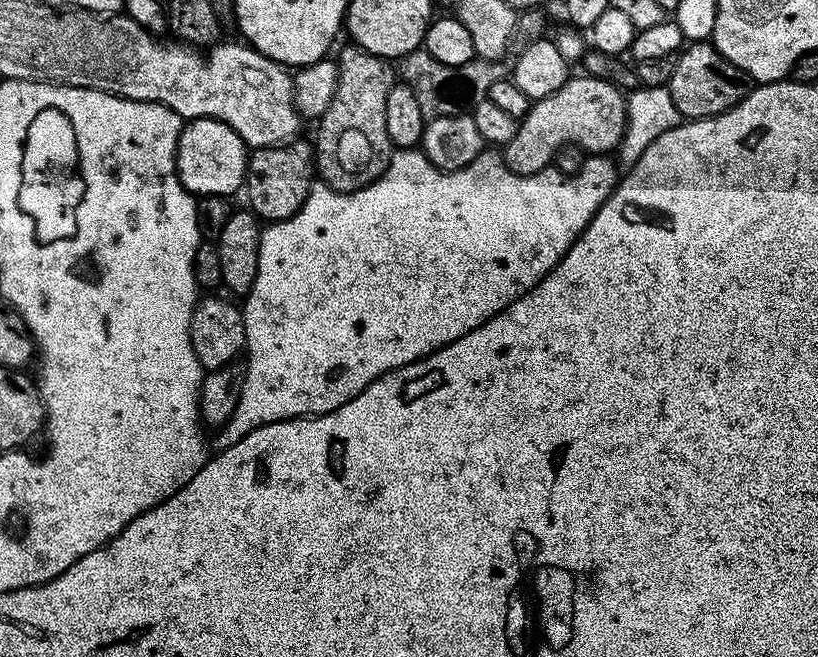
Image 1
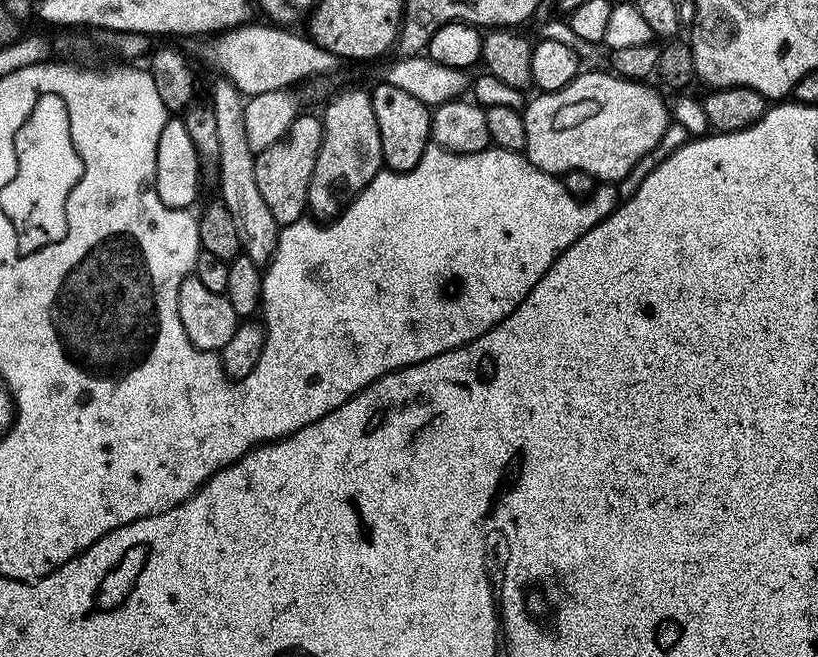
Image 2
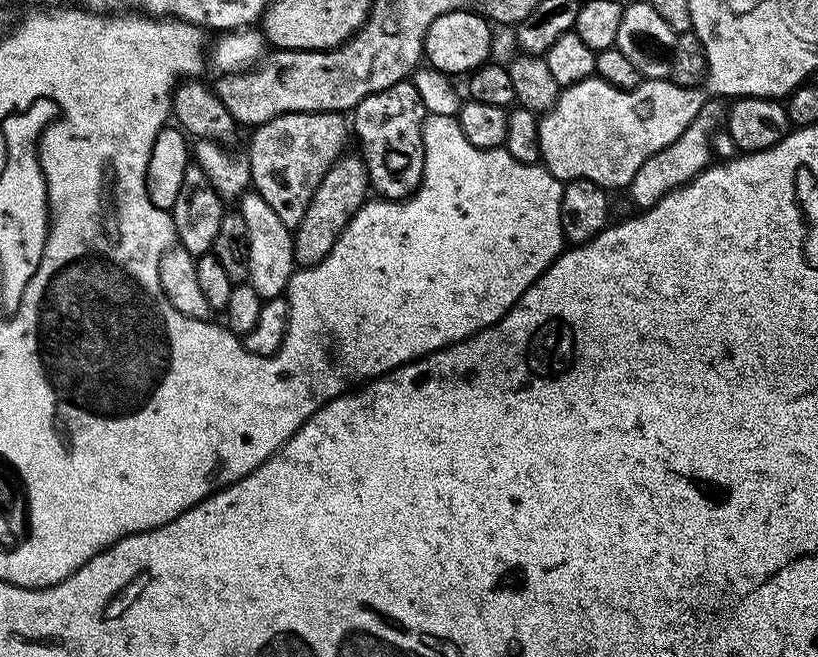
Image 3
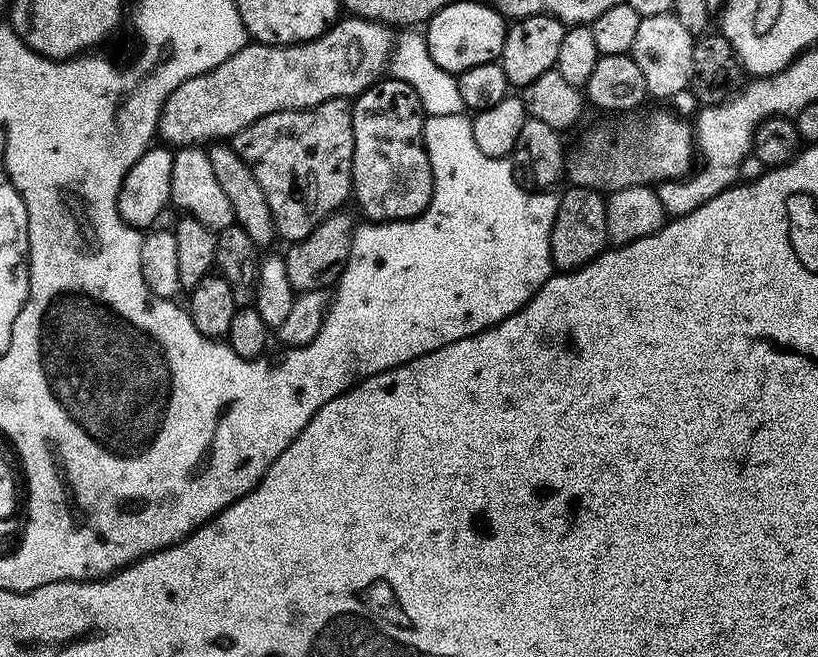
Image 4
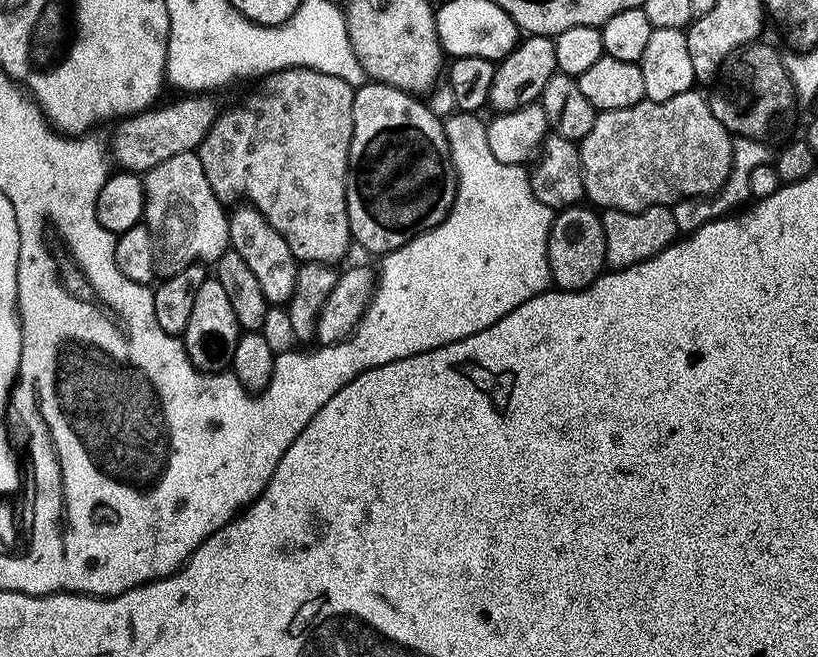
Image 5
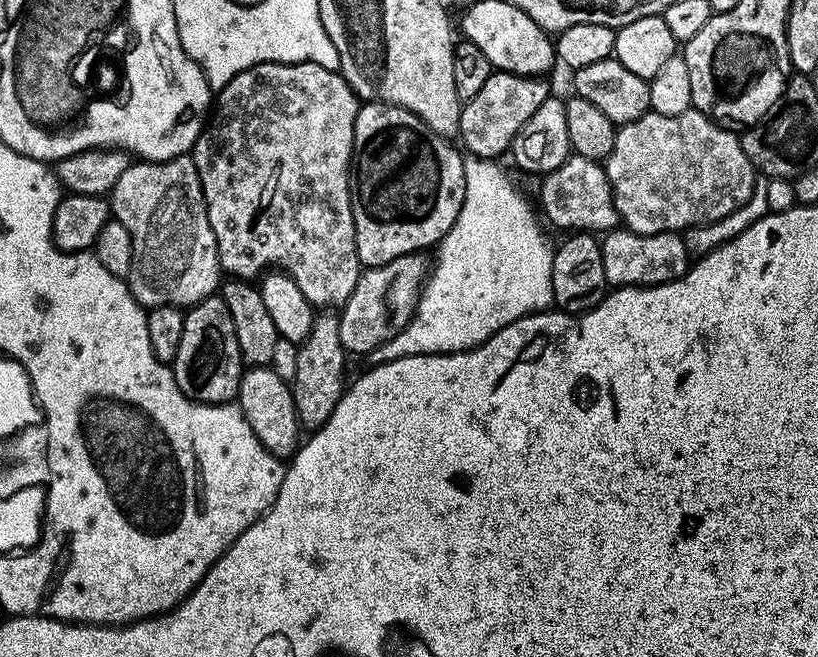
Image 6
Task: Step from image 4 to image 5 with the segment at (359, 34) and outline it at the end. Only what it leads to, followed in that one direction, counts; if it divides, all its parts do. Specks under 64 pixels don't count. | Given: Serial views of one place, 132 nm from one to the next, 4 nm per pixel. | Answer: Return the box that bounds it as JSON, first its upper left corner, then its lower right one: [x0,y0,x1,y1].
[110,94,218,174]

